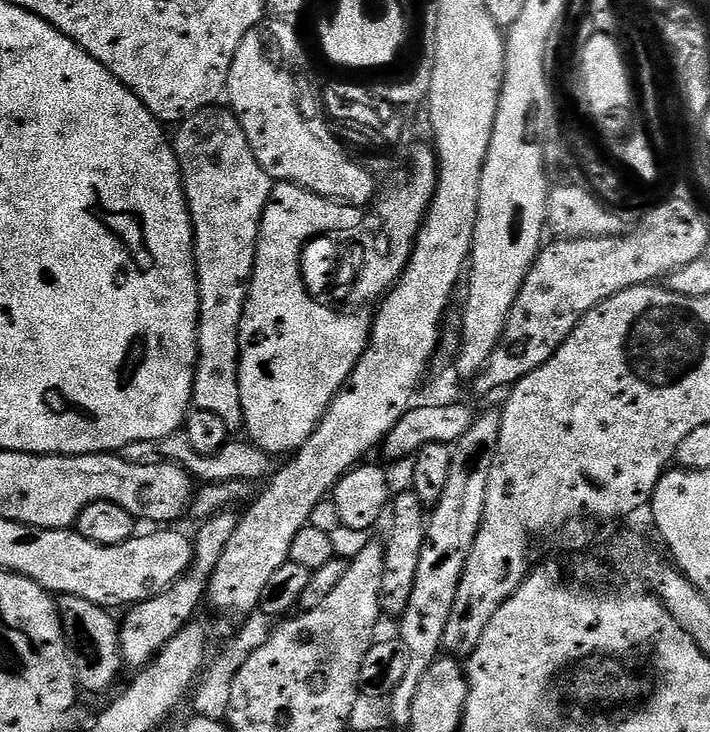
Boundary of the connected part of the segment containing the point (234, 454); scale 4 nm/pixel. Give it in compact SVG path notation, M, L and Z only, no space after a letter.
M182 434L167 436L162 440L151 440L150 442L131 443L121 449L120 454L124 460L134 462L135 464L156 464L161 460L176 463L184 469L193 479L203 483L224 483L226 481L253 482L258 478L262 480L271 477L276 470L271 455L261 451L255 444L242 440L235 442L230 440L224 444L223 449L216 455L204 456L198 454L196 450L189 444L189 440Z

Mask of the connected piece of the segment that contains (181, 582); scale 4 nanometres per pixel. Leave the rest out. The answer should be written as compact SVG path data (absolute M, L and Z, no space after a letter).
M232 510L219 512L216 516L209 516L194 535L192 546L192 564L187 572L176 583L171 584L166 592L157 596L150 596L140 604L131 605L127 609L128 617L122 620L120 630L120 650L124 653L125 665L139 670L145 664L153 663L165 648L187 624L193 623L196 607L200 599L205 599L208 583L212 580L214 570L218 566L218 558L222 558L222 550L230 542L234 530L238 530L240 516Z

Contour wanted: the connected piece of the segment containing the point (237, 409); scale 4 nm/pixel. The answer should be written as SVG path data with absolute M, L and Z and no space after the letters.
M227 107L203 108L190 118L181 120L174 132L174 147L180 177L184 183L184 197L192 215L192 233L196 239L196 277L200 283L200 321L198 322L198 350L196 377L192 391L193 405L201 412L218 414L229 430L244 428L244 411L240 397L240 323L248 301L248 282L256 261L256 243L260 237L260 223L264 207L272 193L272 179L258 166L254 150L238 122L236 113Z

